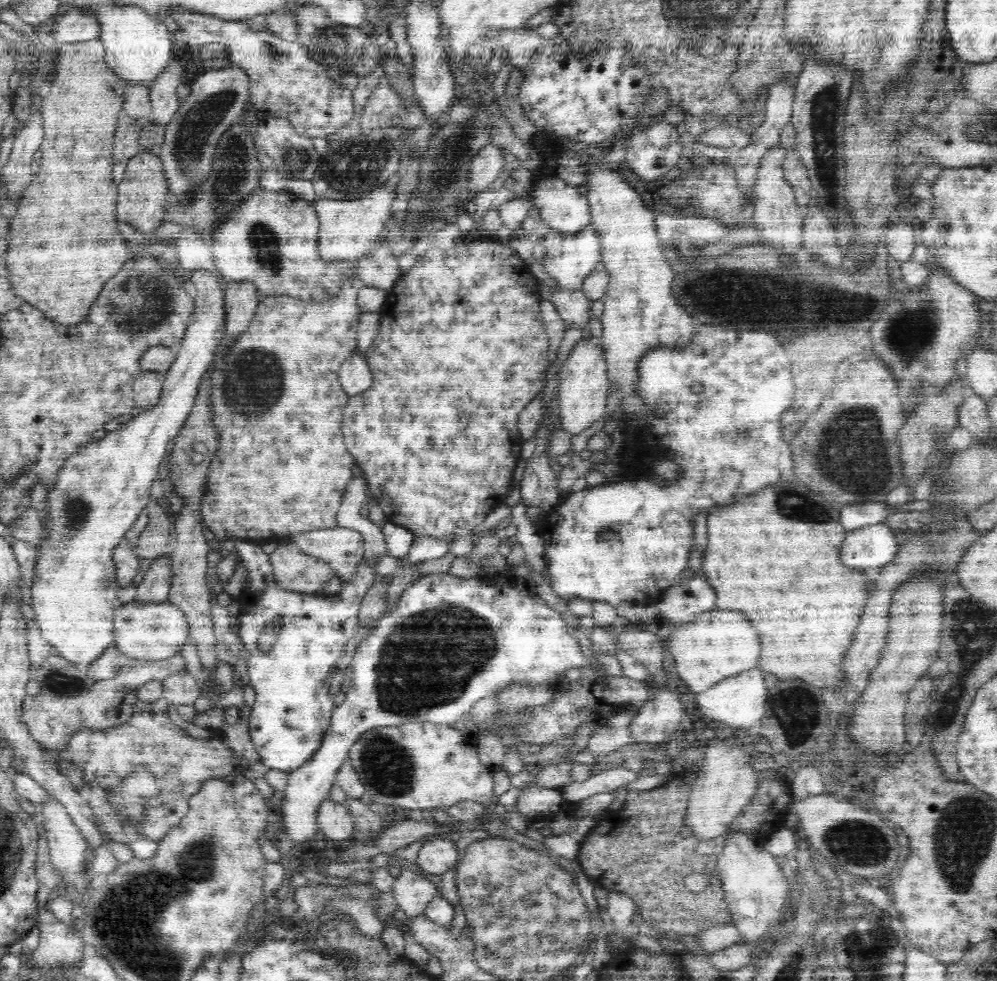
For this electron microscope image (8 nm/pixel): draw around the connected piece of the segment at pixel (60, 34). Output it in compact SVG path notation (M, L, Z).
M72 10L56 19L53 30L56 30L58 42L82 42L100 38L100 25L90 10Z

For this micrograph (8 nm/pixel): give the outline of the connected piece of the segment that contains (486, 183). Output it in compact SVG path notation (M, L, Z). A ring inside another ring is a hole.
M489 145L474 154L470 164L470 179L466 181L466 190L480 193L498 180L505 170L504 153L500 147Z

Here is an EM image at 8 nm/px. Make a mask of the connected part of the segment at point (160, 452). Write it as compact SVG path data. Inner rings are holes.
M194 270L185 274L195 301L195 321L186 328L186 336L176 347L177 356L165 372L162 395L156 406L144 410L132 420L122 424L115 431L106 432L98 441L82 445L65 460L58 471L53 489L47 494L47 519L41 523L44 534L35 543L40 552L35 558L32 588L30 588L31 608L36 617L33 624L40 629L42 637L54 644L69 662L94 662L104 650L114 646L114 614L120 606L116 567L112 554L114 548L124 539L124 534L136 524L145 511L150 497L150 486L159 478L158 468L164 456L171 449L172 441L178 436L184 421L193 409L202 378L213 364L214 355L220 341L225 336L225 308L219 280L223 276L212 275L207 270Z

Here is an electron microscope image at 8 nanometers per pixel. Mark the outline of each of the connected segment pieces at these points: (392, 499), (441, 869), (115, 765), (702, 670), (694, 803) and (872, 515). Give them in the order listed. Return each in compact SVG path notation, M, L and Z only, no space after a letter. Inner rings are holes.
M483 239L472 240L472 242L474 244L458 244L454 250L448 250L446 254L438 254L438 252L434 254L434 250L428 250L423 257L418 258L408 273L402 274L396 280L396 284L388 291L386 300L383 302L381 311L383 319L380 322L378 334L372 346L364 352L374 382L366 393L349 398L350 402L344 410L346 422L342 422L346 446L350 454L356 458L358 466L364 468L362 476L368 483L368 494L383 510L386 522L405 527L415 536L445 541L460 537L470 538L470 532L486 520L486 516L493 508L504 502L506 492L514 487L514 469L522 458L522 447L526 442L518 431L518 414L543 390L545 371L548 366L549 343L540 313L542 298L539 280L532 276L529 265L526 265L524 260L517 256L516 251L507 245L484 242Z
M436 838L424 842L418 853L417 867L424 873L442 875L456 868L459 859L458 847L453 841Z
M135 710L129 722L121 723L104 730L82 730L73 735L68 742L68 746L60 752L54 752L54 756L49 758L49 754L44 752L44 759L60 770L61 773L69 772L72 768L82 771L82 781L86 783L86 787L91 787L94 783L100 784L106 792L117 789L117 786L124 781L124 778L132 774L138 766L146 766L152 775L158 778L160 786L160 794L148 798L146 802L146 812L144 812L144 820L136 826L137 836L149 838L153 841L161 841L174 826L178 826L182 822L182 818L186 816L189 808L189 800L202 788L202 784L210 778L223 778L226 774L234 772L234 768L238 764L244 764L240 761L242 758L235 756L229 746L225 745L222 740L198 741L196 738L189 736L169 720L167 713L154 713L151 711Z
M710 610L698 614L694 622L677 626L668 636L665 649L670 651L676 674L692 692L706 692L720 680L750 670L758 662L760 636L752 622L738 610Z
M736 738L734 740L711 740L705 744L704 751L703 765L697 773L697 779L693 784L692 790L689 792L684 823L689 828L689 832L698 840L712 840L712 838L722 836L722 834L727 832L734 818L744 810L750 799L756 794L758 772L756 773L748 763L750 758L756 756L751 752L750 744L742 744Z
M864 502L864 504L848 504L840 510L839 521L847 530L856 530L871 524L883 522L890 512L891 506L886 502Z

